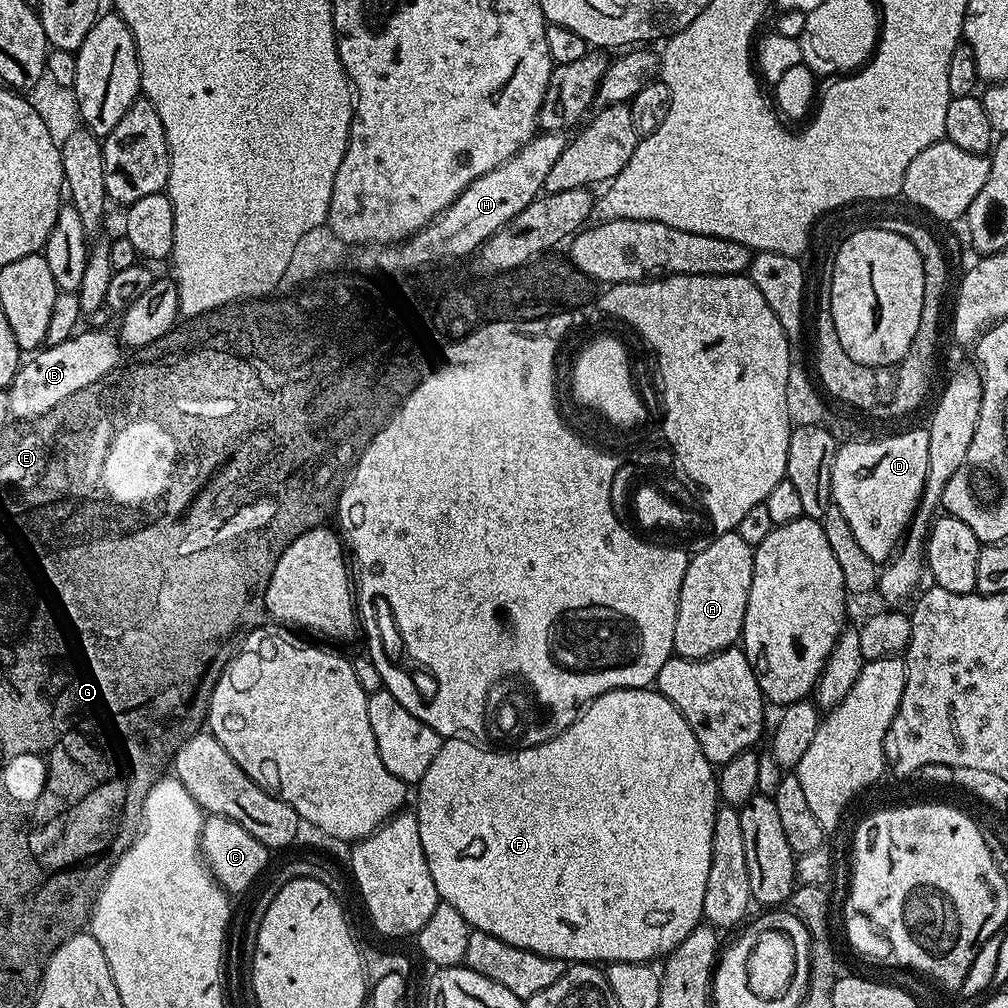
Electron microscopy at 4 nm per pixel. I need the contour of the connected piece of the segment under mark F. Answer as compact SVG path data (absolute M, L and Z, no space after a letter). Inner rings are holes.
M651 687L610 690L591 701L566 731L538 744L508 750L512 752L491 752L476 744L479 743L468 738L445 739L438 754L434 754L434 762L430 762L430 770L422 774L414 792L414 815L418 822L418 835L422 837L422 850L426 854L426 866L430 866L430 878L434 878L441 901L454 906L454 910L466 918L469 928L494 934L494 938L502 938L502 942L510 942L510 946L518 946L534 954L565 962L595 962L607 966L618 962L646 964L656 962L656 959L659 961L673 952L690 930L701 927L718 807L718 772L706 754L702 754L702 746L698 746L698 738L694 738L694 730L690 730L680 709L675 708L661 692Z

